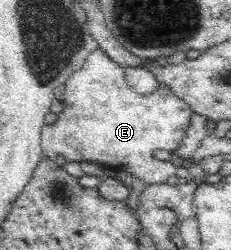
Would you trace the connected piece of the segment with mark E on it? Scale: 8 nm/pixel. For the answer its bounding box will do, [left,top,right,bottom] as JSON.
[40,47,194,185]

